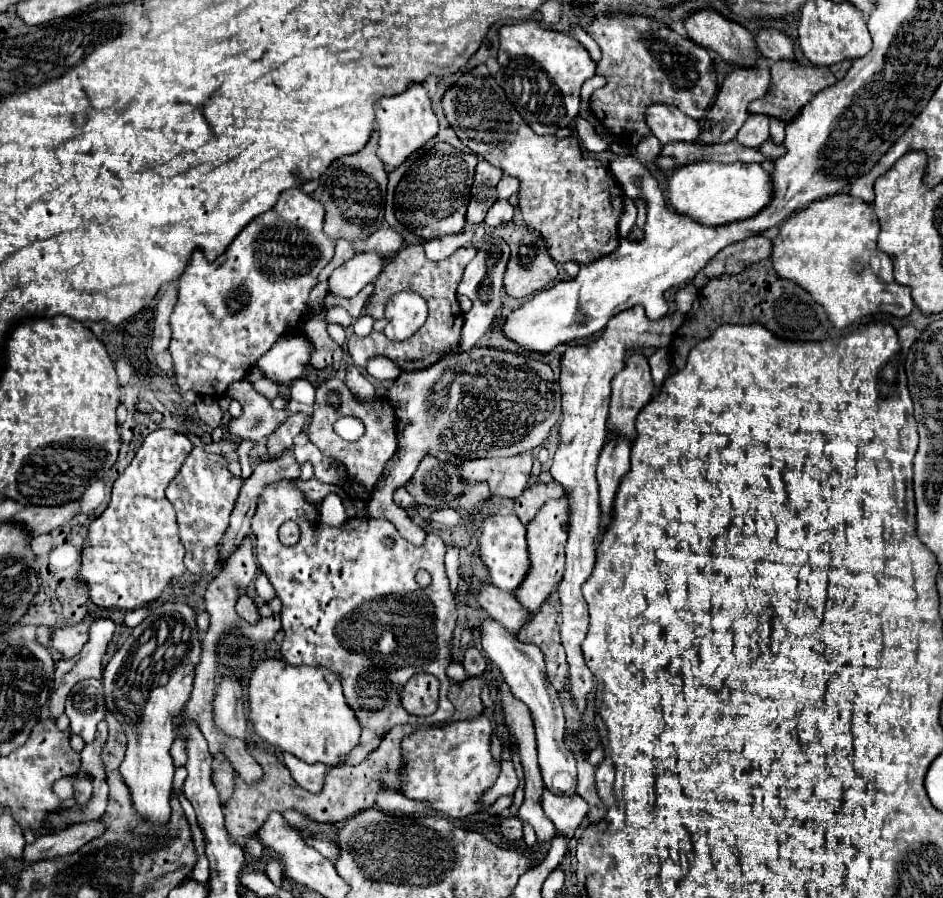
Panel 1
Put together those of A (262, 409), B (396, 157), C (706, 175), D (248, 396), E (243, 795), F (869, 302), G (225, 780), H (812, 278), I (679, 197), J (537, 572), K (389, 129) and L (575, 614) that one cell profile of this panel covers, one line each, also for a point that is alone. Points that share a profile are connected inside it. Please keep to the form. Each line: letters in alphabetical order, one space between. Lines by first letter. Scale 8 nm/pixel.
A D
B K
C I
E
F H
G
J
L

